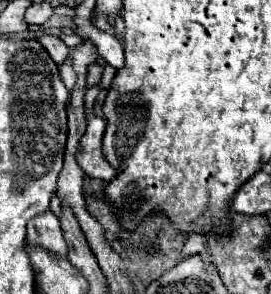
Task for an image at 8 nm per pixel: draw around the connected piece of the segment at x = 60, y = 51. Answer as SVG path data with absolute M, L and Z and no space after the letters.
M43 35L43 37L39 37L39 41L43 43L43 47L49 51L49 55L53 57L53 61L57 65L63 65L71 53L71 47L67 47L63 43L63 39L59 39L59 35Z

